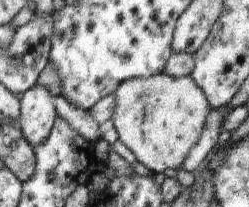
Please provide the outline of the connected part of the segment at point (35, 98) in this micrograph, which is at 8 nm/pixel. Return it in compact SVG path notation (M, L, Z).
M34 85L19 98L19 117L17 122L32 148L42 144L51 131L57 110L54 96L41 85Z

